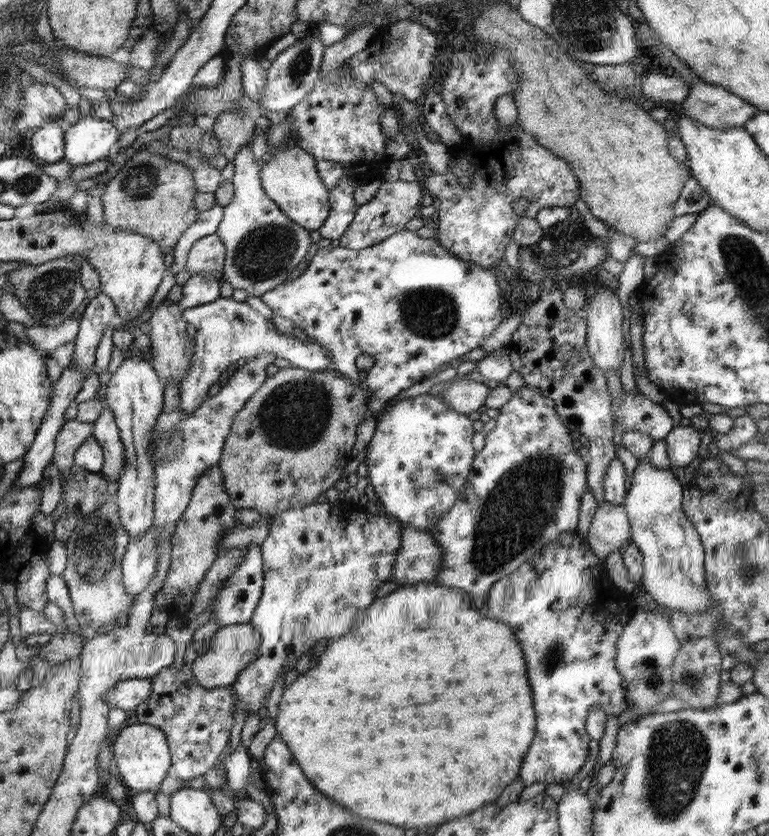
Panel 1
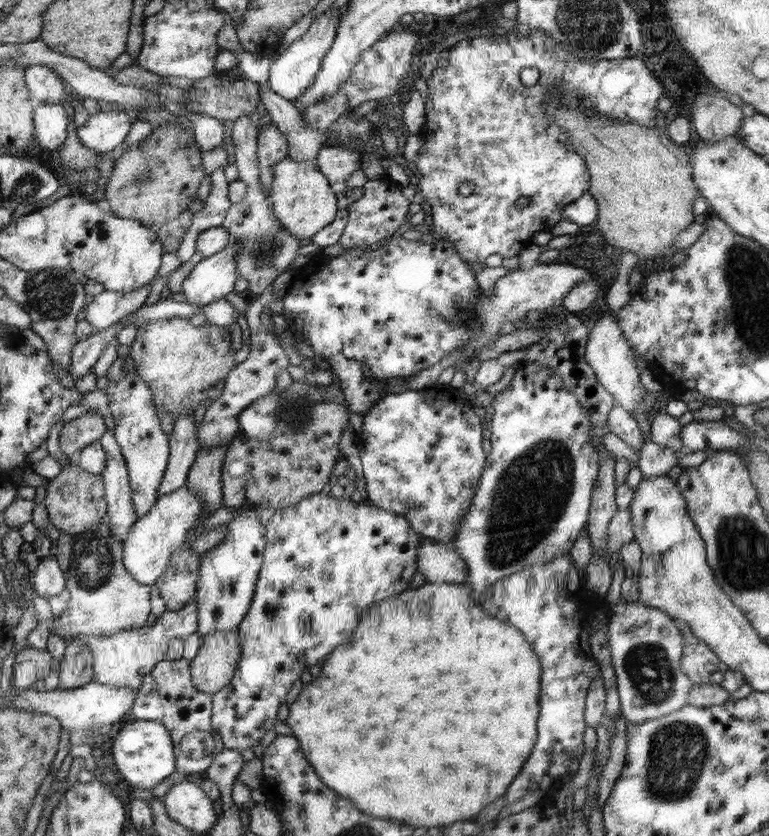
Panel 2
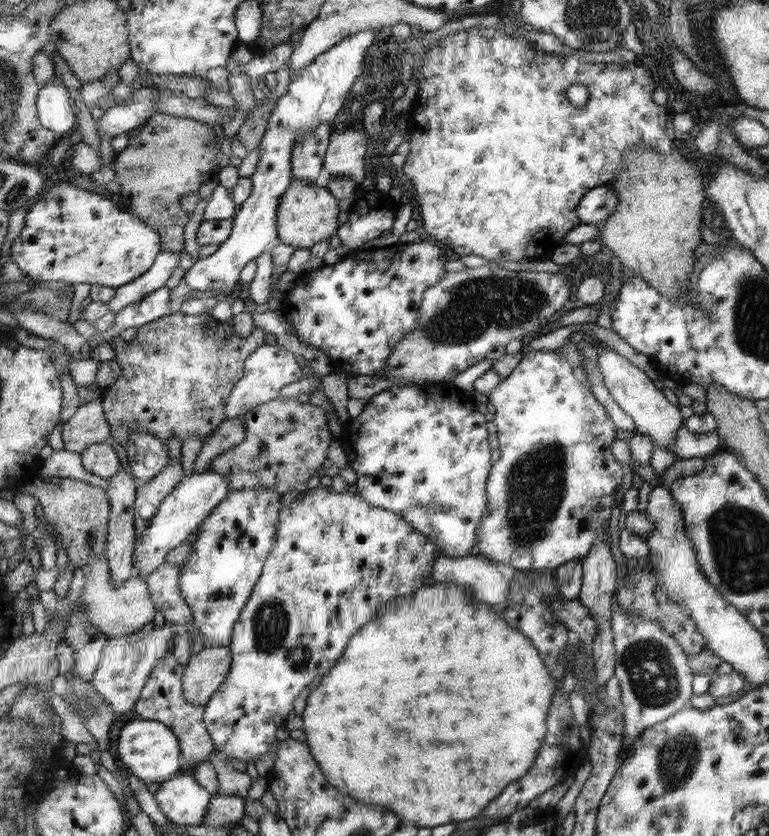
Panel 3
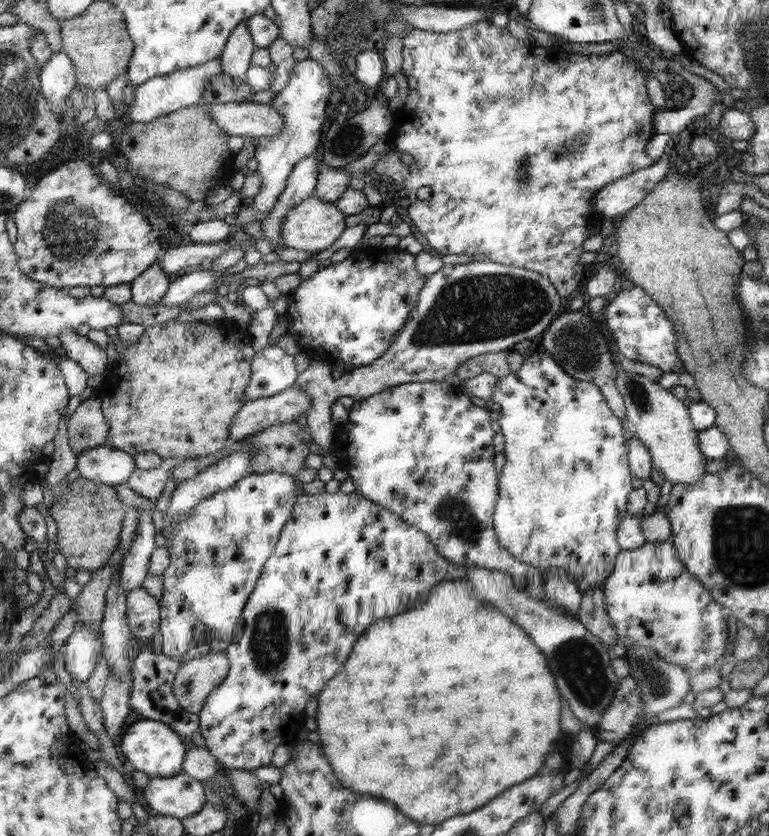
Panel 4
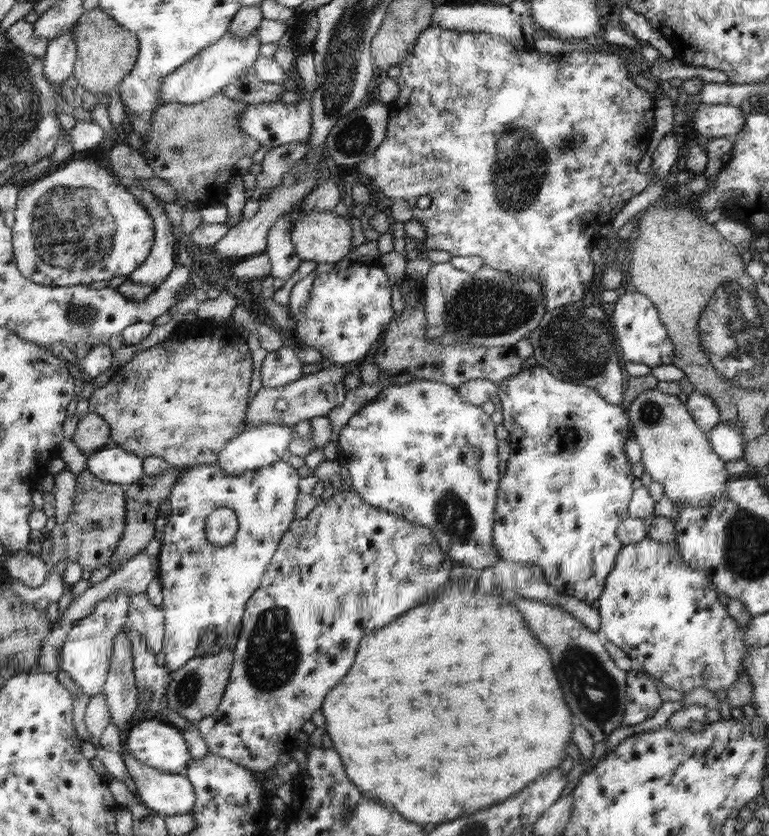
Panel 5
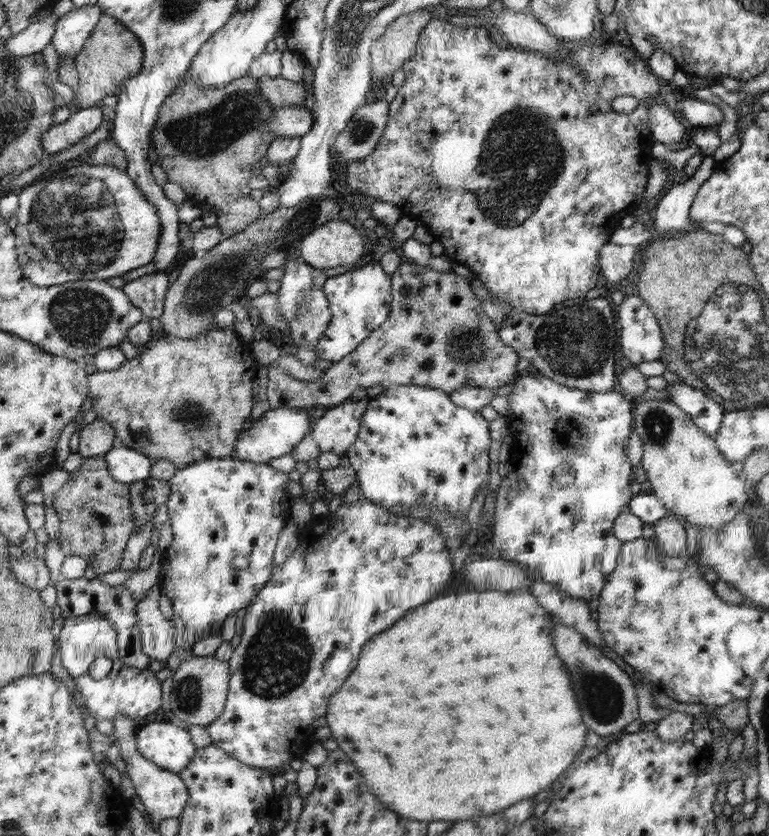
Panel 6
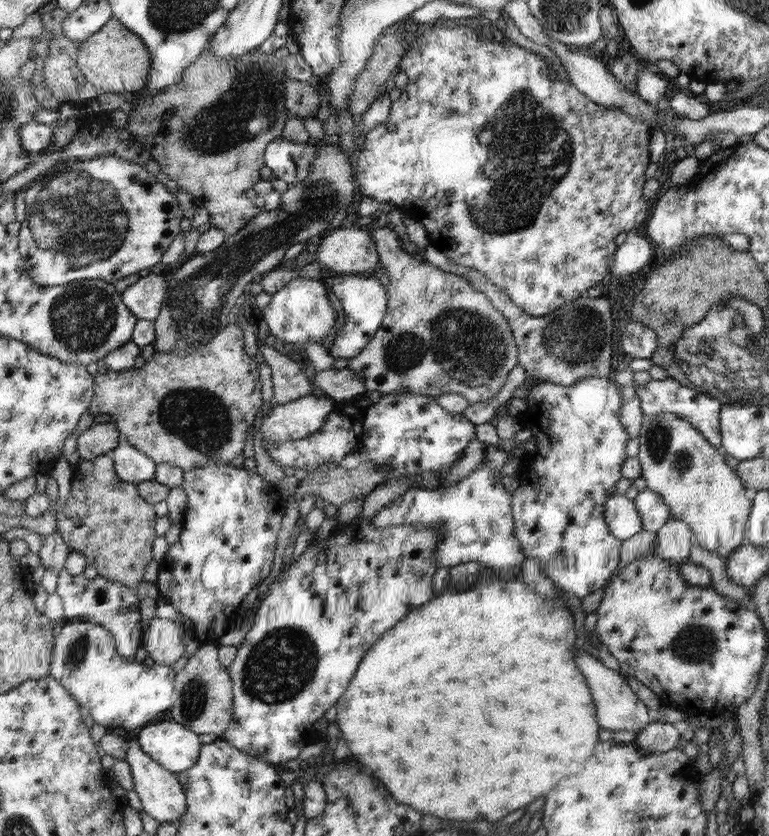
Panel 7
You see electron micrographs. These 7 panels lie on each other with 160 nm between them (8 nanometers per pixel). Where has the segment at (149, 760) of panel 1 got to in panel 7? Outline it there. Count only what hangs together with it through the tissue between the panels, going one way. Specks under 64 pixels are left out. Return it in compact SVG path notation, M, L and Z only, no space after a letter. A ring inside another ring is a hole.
M174 720L149 724L138 736L140 748L174 773L194 767L203 748L199 733Z

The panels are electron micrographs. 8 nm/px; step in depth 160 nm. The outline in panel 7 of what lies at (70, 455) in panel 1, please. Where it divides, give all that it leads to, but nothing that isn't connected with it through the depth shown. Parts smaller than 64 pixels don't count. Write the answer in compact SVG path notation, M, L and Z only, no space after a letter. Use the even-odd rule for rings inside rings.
M93 423L77 438L77 451L81 459L94 460L97 456L109 454L118 446L119 428L114 423Z

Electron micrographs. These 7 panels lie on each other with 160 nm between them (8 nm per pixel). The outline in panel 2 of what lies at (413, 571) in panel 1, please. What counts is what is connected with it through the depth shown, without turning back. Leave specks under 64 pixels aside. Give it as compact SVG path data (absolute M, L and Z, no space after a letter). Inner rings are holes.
M425 537L420 540L415 567L428 583L460 584L467 580L466 562L454 545L442 545Z

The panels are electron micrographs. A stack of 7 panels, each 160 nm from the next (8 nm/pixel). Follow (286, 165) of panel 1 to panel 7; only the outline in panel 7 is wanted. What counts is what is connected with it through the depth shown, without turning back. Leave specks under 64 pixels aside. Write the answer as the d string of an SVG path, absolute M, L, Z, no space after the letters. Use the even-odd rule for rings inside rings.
M355 224L324 232L316 262L339 274L364 274L378 266L378 253L372 236Z

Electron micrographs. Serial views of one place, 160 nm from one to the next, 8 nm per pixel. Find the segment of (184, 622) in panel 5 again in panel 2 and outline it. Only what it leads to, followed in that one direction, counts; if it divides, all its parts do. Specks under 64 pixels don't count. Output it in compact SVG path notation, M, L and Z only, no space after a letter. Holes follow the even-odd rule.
M242 507L237 516L223 524L226 536L220 544L203 554L200 560L200 578L195 596L198 608L197 633L203 637L211 632L237 630L251 610L256 582L263 568L266 547L265 526L253 507Z

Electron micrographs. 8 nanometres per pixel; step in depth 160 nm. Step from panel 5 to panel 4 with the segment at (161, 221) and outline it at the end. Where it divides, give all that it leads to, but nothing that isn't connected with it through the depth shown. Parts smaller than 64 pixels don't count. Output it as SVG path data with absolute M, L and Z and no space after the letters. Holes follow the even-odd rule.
M160 253L159 259L138 279L134 279L131 286L131 300L140 306L157 306L160 299L166 294L172 278L160 266L164 254Z

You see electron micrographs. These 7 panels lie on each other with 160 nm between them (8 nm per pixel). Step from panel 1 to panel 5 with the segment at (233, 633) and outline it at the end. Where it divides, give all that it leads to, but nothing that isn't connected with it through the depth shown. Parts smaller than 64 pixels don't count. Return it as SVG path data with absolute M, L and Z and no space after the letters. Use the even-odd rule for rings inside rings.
M222 651L215 655L194 657L184 667L172 671L172 682L166 690L169 707L194 724L215 714L230 683L232 664L234 664L233 652Z

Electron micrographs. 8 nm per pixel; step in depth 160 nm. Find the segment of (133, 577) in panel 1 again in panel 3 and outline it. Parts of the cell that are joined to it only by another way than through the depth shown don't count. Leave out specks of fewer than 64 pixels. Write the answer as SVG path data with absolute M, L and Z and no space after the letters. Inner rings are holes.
M216 471L203 473L193 472L174 487L171 494L163 500L159 512L151 520L151 524L140 537L136 537L134 562L138 577L144 578L152 574L156 568L166 563L166 554L176 546L189 542L200 523L210 516L210 513L222 500L228 496L229 480L226 474Z

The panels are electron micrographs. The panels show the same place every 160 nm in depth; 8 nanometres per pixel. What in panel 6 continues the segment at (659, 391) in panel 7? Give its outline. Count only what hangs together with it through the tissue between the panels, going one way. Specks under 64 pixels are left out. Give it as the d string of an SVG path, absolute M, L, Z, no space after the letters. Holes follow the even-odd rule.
M679 381L666 385L667 399L683 409L708 436L719 434L726 410L710 394Z

